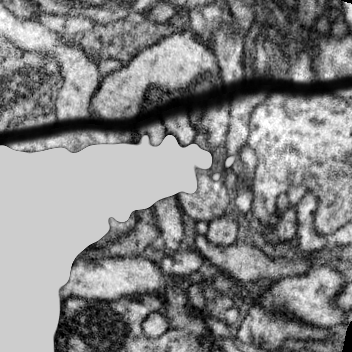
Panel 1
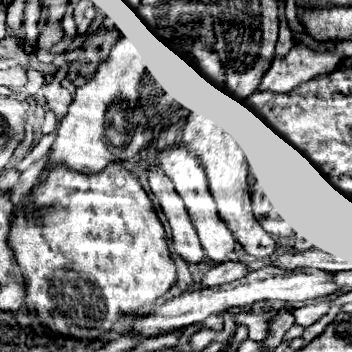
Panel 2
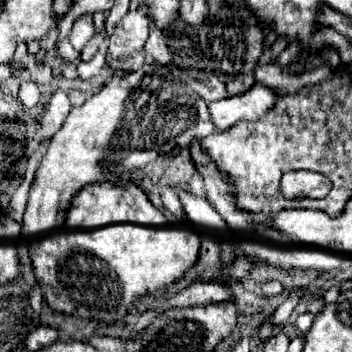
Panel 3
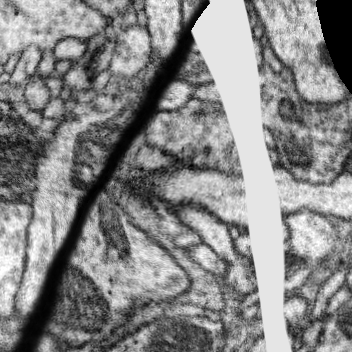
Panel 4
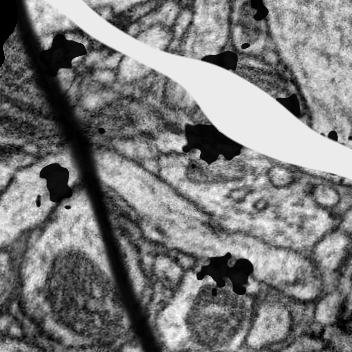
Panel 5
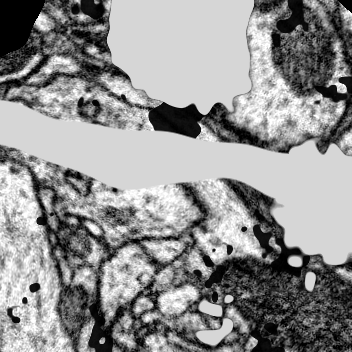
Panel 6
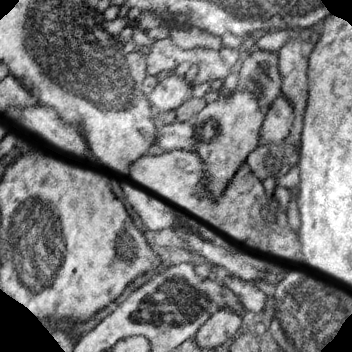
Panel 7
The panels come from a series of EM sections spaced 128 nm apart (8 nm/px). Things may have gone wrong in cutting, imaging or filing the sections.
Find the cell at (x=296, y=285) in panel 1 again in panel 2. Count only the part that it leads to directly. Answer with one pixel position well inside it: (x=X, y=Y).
(x=294, y=286)

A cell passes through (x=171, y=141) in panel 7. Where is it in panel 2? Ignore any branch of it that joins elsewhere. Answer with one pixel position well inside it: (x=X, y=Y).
(x=300, y=66)

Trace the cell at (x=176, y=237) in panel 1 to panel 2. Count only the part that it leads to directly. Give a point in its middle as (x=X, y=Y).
(x=186, y=243)

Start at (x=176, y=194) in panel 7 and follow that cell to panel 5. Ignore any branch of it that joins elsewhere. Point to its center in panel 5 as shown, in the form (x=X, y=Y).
(x=204, y=178)

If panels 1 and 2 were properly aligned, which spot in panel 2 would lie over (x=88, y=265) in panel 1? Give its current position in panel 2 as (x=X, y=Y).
(x=119, y=321)

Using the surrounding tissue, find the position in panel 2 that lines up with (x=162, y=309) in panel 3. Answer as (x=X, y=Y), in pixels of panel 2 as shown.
(x=154, y=339)

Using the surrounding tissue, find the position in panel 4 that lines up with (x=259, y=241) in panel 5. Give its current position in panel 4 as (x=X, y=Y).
(x=288, y=186)

